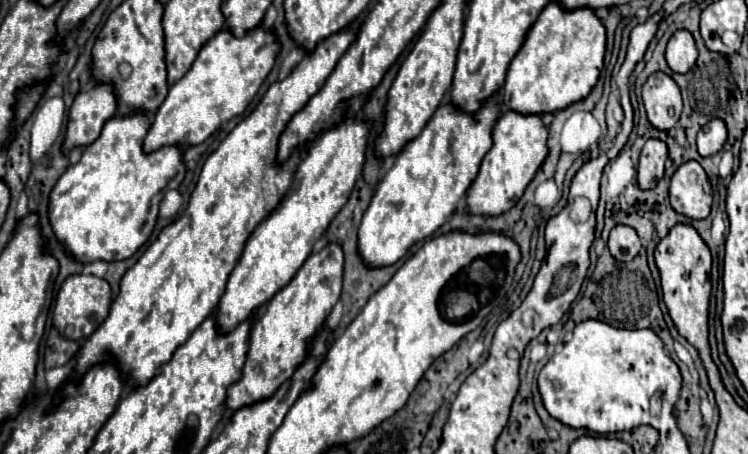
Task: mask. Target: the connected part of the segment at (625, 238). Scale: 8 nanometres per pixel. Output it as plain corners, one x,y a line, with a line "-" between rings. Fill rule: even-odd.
617,224
609,236
609,250
615,260
631,262
641,250
641,242
639,242
637,232
631,226

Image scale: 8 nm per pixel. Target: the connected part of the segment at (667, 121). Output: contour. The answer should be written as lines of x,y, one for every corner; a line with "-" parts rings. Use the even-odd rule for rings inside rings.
653,72
643,84
643,102
649,122
657,130
671,130
683,108
681,90
665,72

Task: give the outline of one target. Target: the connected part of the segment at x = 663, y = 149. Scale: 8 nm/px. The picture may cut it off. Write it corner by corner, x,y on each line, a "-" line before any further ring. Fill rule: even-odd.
649,138
643,146
637,166
637,180
643,190
655,188
655,184
663,178
667,160
667,144
657,138

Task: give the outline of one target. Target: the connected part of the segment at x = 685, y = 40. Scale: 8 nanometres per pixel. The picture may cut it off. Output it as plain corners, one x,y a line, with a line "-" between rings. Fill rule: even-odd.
677,30
667,42
667,64
673,72
685,74
695,66
697,46
689,30

